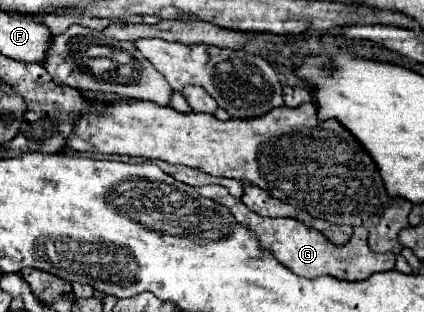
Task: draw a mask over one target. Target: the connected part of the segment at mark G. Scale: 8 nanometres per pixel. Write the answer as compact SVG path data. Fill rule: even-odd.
M232 195L216 199L216 203L228 207L234 213L234 217L238 219L238 223L242 227L248 227L256 235L260 247L270 251L282 265L292 269L296 275L302 275L308 279L314 279L320 275L330 275L330 277L336 277L340 281L362 281L374 273L394 269L394 261L396 261L394 253L372 253L366 247L368 231L364 227L354 229L350 243L346 243L342 247L334 247L334 245L326 243L326 239L322 239L322 235L318 231L308 229L304 223L300 223L296 219L260 217L254 211L250 211L240 199L234 199Z

